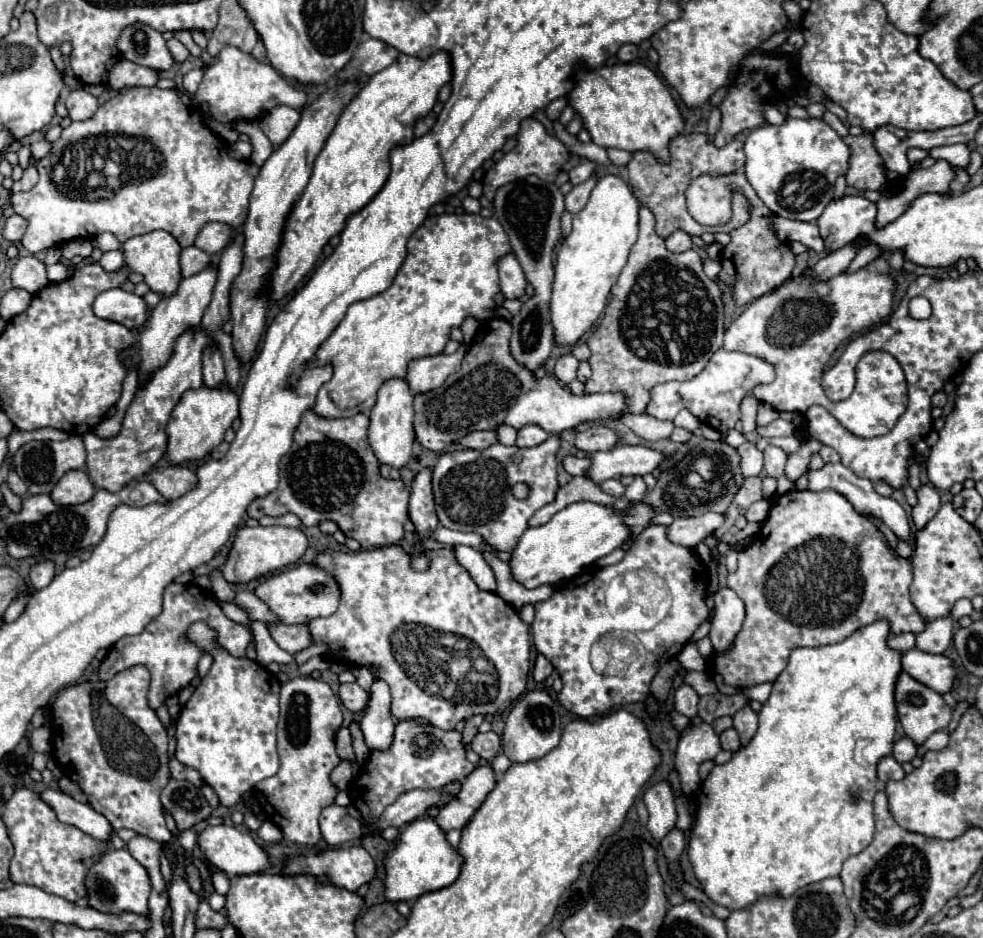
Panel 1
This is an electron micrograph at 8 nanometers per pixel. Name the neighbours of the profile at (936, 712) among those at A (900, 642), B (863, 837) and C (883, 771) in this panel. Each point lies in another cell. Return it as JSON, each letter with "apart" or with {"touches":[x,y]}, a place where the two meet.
{"A":"apart","B":{"touches":[894,697]},"C":"apart"}

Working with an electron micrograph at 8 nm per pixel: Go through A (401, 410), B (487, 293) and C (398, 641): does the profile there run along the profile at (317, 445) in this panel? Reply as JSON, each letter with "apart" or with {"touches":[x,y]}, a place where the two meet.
{"A":{"touches":[369,442]},"B":{"touches":[338,418]},"C":{"touches":[380,546]}}

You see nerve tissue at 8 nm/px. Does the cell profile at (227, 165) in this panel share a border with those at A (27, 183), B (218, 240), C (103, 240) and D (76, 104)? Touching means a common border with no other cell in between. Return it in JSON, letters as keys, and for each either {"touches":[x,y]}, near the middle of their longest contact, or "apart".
{"A":{"touches":[35,184]},"B":{"touches":[211,222]},"C":{"touches":[112,234]},"D":{"touches":[87,118]}}

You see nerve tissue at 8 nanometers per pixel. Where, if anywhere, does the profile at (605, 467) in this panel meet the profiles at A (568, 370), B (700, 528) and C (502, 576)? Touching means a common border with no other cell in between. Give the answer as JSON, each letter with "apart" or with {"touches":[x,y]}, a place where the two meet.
{"A":"apart","B":"apart","C":"apart"}

